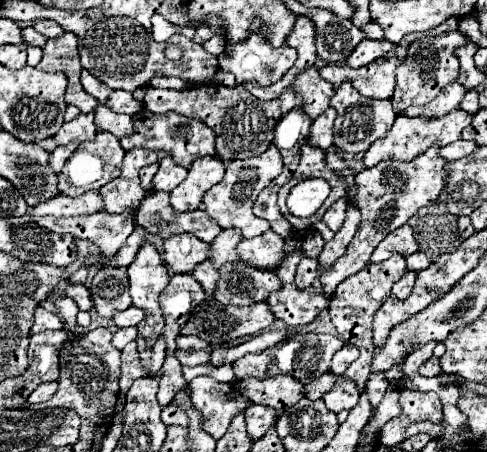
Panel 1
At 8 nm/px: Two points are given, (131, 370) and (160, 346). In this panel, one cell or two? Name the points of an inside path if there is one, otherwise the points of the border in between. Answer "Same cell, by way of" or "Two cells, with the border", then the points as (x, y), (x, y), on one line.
Two cells, with the border (135, 341), (137, 342), (137, 349), (140, 355), (141, 365), (143, 365), (143, 369), (147, 372), (147, 375)

